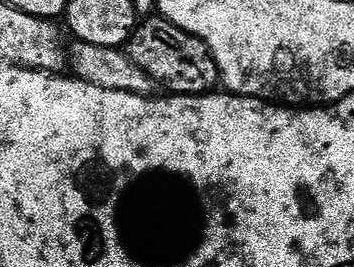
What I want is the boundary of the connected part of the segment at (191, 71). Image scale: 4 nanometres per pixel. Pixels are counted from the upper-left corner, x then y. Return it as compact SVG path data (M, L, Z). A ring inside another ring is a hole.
M149 16L144 19L134 30L127 43L127 53L129 59L147 76L151 76L154 83L166 86L166 91L173 94L207 94L218 89L221 82L221 73L215 64L215 56L207 48L207 44L201 38L196 38L193 34L188 34L186 30L180 30L174 22L168 22L167 19L160 16Z

